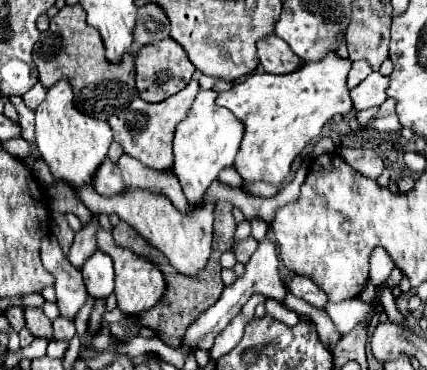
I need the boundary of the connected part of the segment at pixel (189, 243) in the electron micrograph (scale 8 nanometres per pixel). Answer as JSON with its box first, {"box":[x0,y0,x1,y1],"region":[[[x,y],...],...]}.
{"box":[75,184,213,276],"region":[[[83,184],[75,188],[81,202],[93,212],[93,214],[119,214],[121,220],[125,220],[129,226],[133,226],[147,242],[151,242],[157,250],[161,250],[171,266],[187,276],[199,274],[207,260],[209,260],[209,240],[211,240],[211,228],[213,228],[213,204],[207,200],[199,210],[183,214],[179,212],[173,202],[163,196],[149,190],[123,190],[117,196],[99,196],[91,184]]]}

